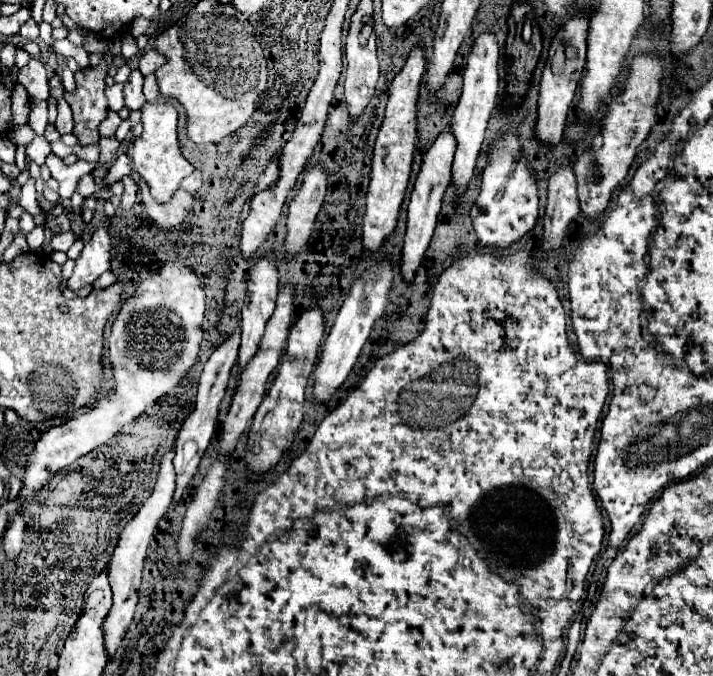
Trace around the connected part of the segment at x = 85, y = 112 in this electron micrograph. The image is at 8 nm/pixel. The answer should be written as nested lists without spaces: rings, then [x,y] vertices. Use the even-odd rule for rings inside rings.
[[[105,58],[95,68],[83,68],[75,72],[75,90],[65,92],[65,100],[73,110],[73,134],[81,146],[99,140],[99,124],[105,120],[109,106],[105,98],[105,76],[109,66]]]

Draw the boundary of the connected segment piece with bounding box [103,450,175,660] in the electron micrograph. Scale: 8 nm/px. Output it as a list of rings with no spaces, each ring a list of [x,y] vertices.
[[[173,450],[165,454],[161,470],[159,470],[159,478],[155,484],[155,490],[151,494],[151,498],[143,504],[143,508],[135,514],[135,518],[123,528],[121,538],[117,542],[117,548],[111,556],[111,562],[107,566],[107,576],[109,576],[109,584],[113,590],[113,606],[107,612],[105,620],[103,620],[103,636],[105,636],[105,650],[107,650],[107,658],[113,660],[115,652],[133,620],[135,614],[135,606],[137,606],[137,594],[139,594],[139,586],[141,586],[141,570],[143,570],[143,562],[145,562],[145,550],[149,546],[149,542],[153,540],[153,534],[157,530],[157,522],[165,516],[165,512],[169,510],[173,492],[175,492],[175,470],[173,470]]]

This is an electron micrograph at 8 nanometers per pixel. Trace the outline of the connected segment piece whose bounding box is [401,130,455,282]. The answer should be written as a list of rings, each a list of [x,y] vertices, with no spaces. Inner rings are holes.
[[[445,130],[429,148],[429,152],[423,156],[423,166],[419,170],[419,176],[415,180],[415,188],[409,200],[409,216],[407,216],[407,232],[405,232],[405,240],[403,240],[403,250],[401,250],[401,276],[405,282],[413,282],[417,268],[423,264],[425,252],[429,248],[433,230],[435,230],[435,222],[437,222],[437,214],[441,210],[441,200],[443,194],[449,186],[449,178],[451,178],[451,158],[455,152],[455,138],[451,138],[449,130]]]

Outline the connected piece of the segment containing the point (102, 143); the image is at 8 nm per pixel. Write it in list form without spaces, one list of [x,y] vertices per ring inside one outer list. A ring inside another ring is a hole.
[[[109,136],[109,138],[101,138],[99,140],[99,164],[105,166],[105,164],[111,164],[115,158],[117,158],[117,152],[119,152],[119,146],[121,142],[115,138],[115,136]]]

